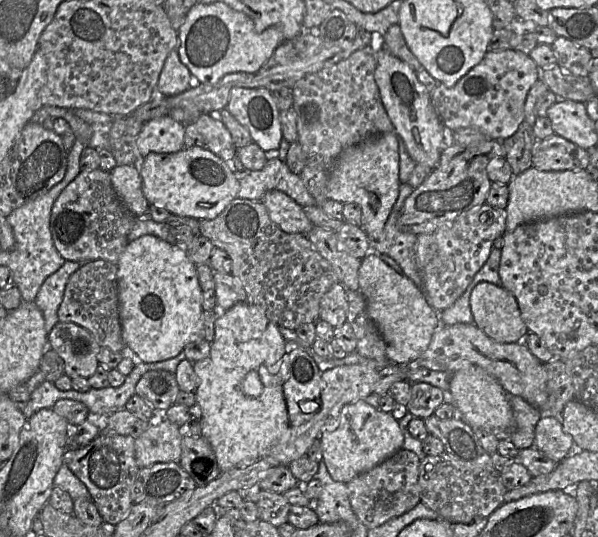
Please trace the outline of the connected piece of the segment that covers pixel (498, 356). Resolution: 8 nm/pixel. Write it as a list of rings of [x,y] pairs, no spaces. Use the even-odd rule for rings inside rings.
[[[441,325],[423,354],[416,360],[418,365],[434,371],[453,373],[463,366],[476,365],[494,376],[510,395],[523,398],[539,409],[547,399],[547,372],[522,342],[500,343],[489,338],[476,325]]]

